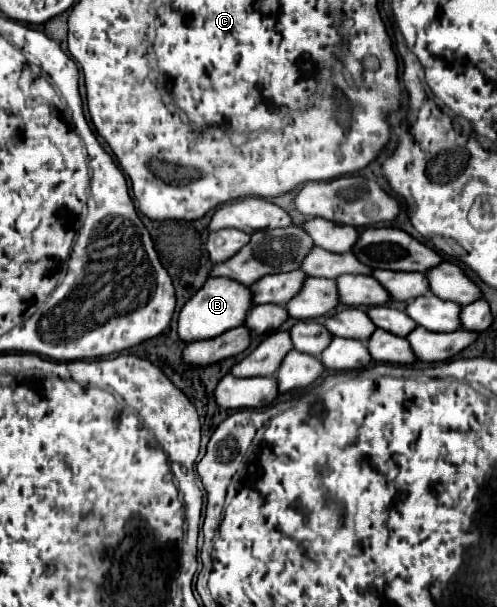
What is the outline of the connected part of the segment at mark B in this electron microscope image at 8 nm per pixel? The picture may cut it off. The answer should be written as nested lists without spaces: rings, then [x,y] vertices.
[[[209,278],[205,286],[183,306],[179,314],[179,328],[177,328],[179,336],[185,342],[215,338],[225,330],[243,326],[245,314],[249,314],[251,308],[253,308],[253,296],[245,284],[233,282],[229,278]]]

